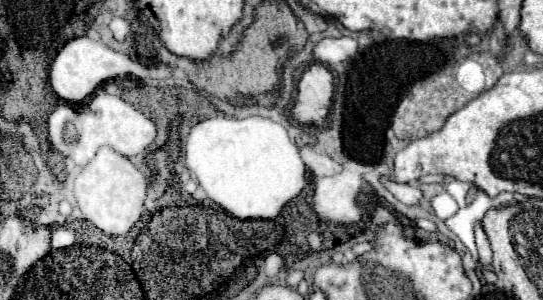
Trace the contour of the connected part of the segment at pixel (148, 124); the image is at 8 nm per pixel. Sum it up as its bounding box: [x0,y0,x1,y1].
[47,91,155,165]

